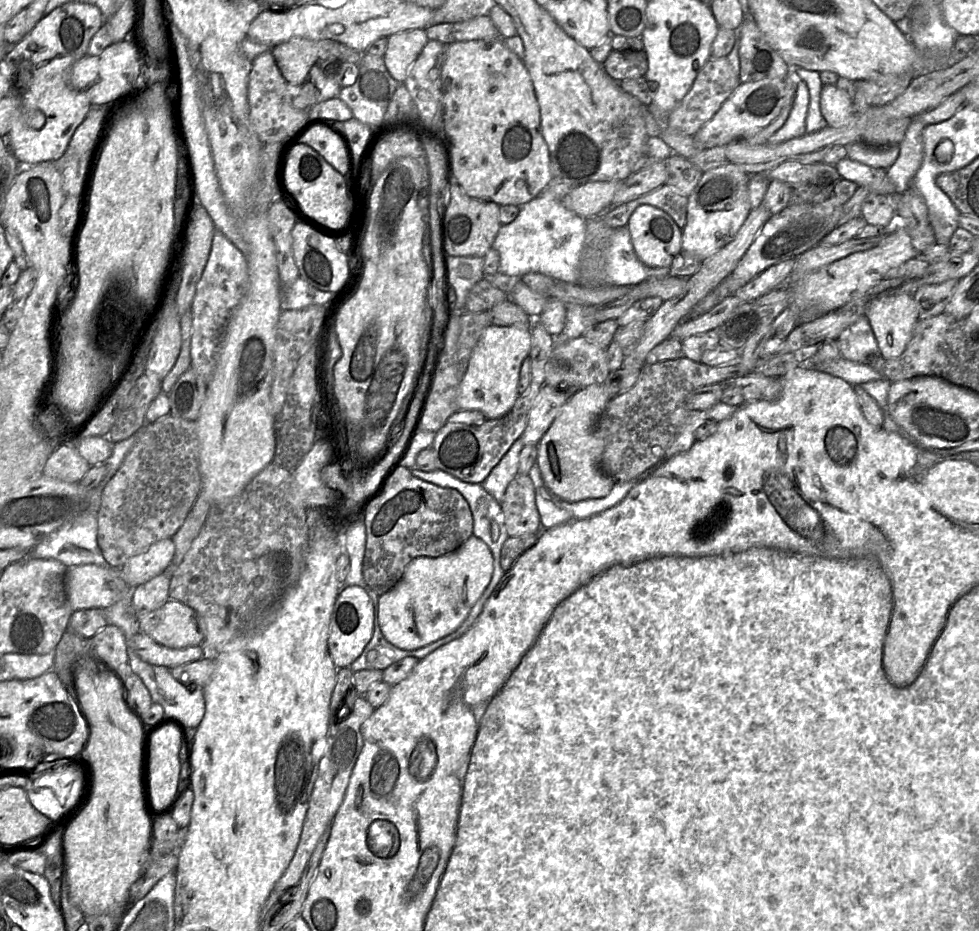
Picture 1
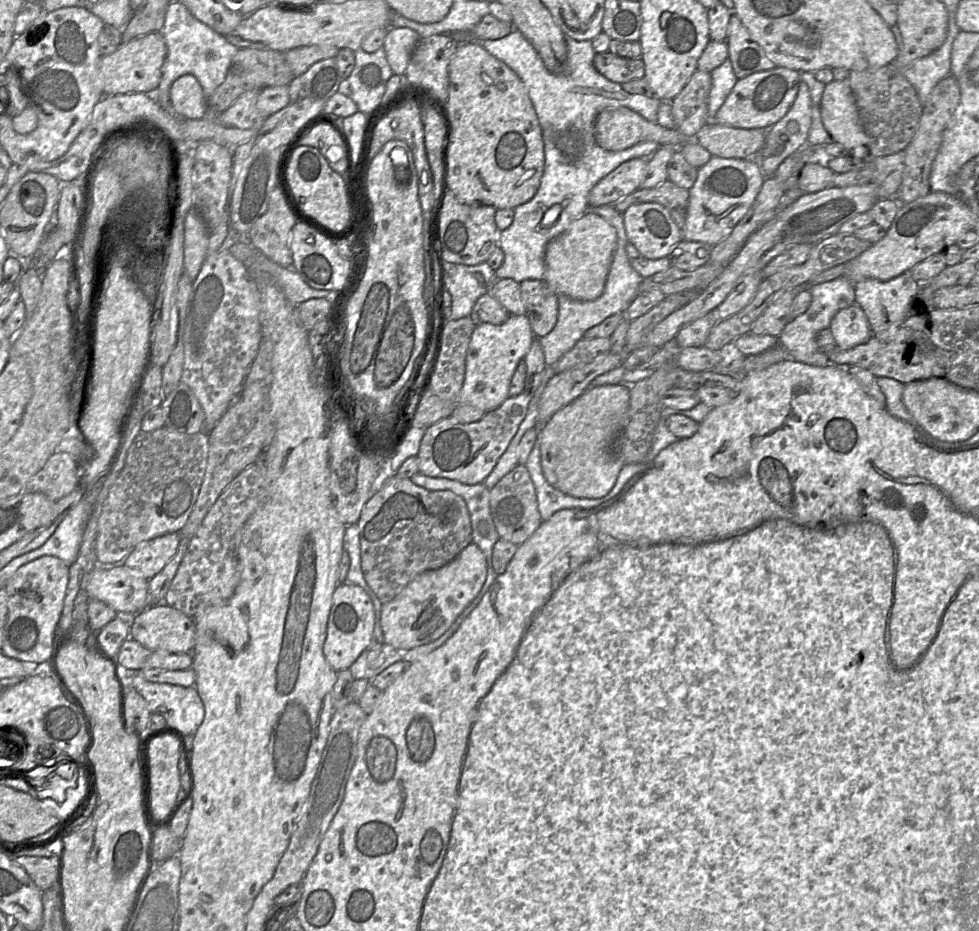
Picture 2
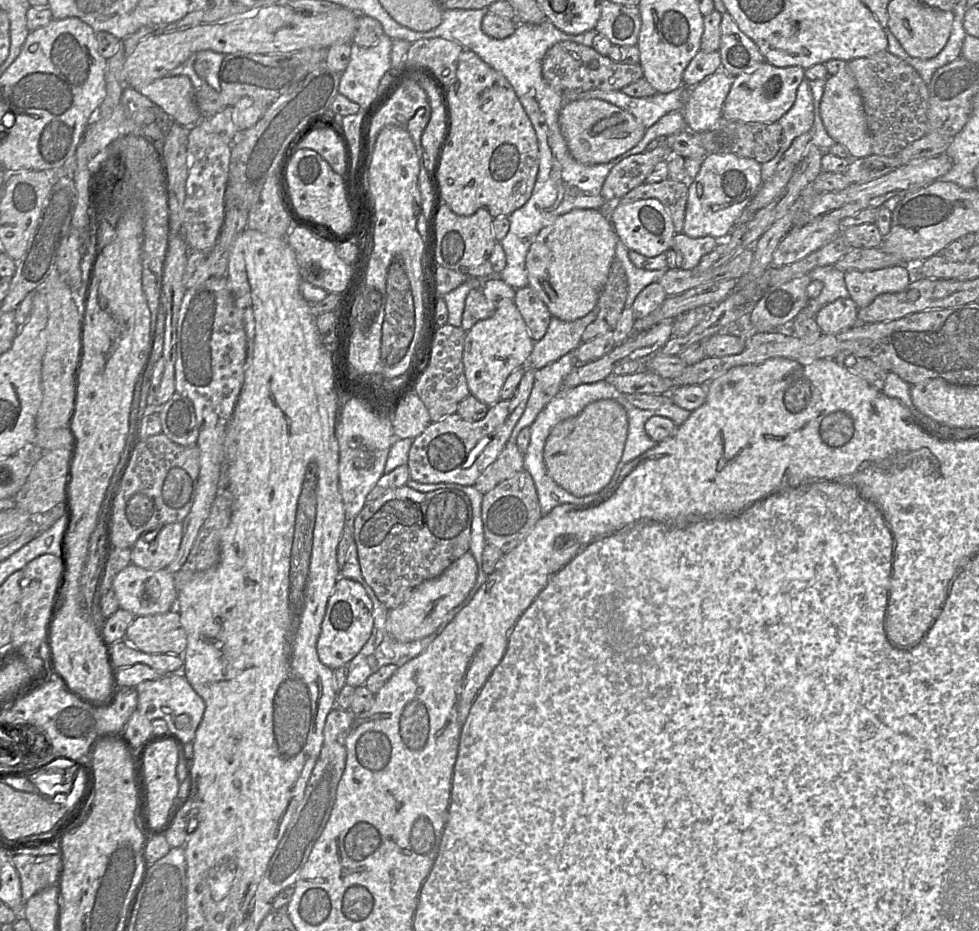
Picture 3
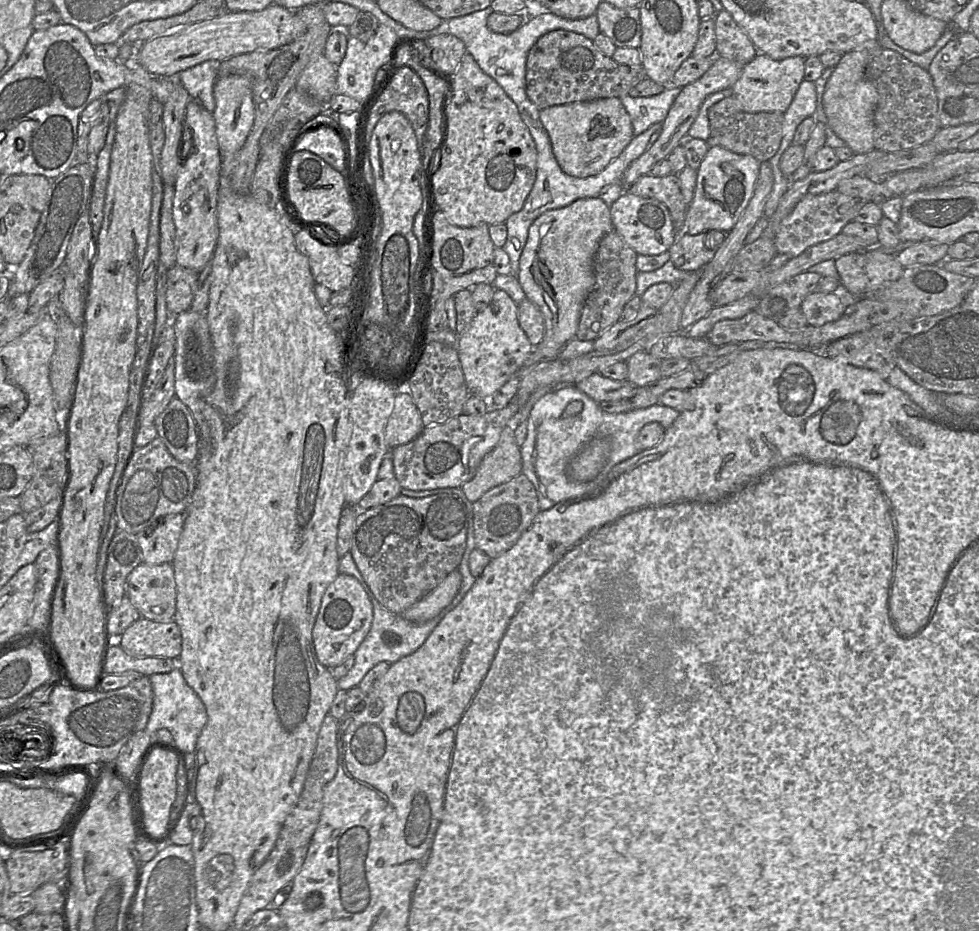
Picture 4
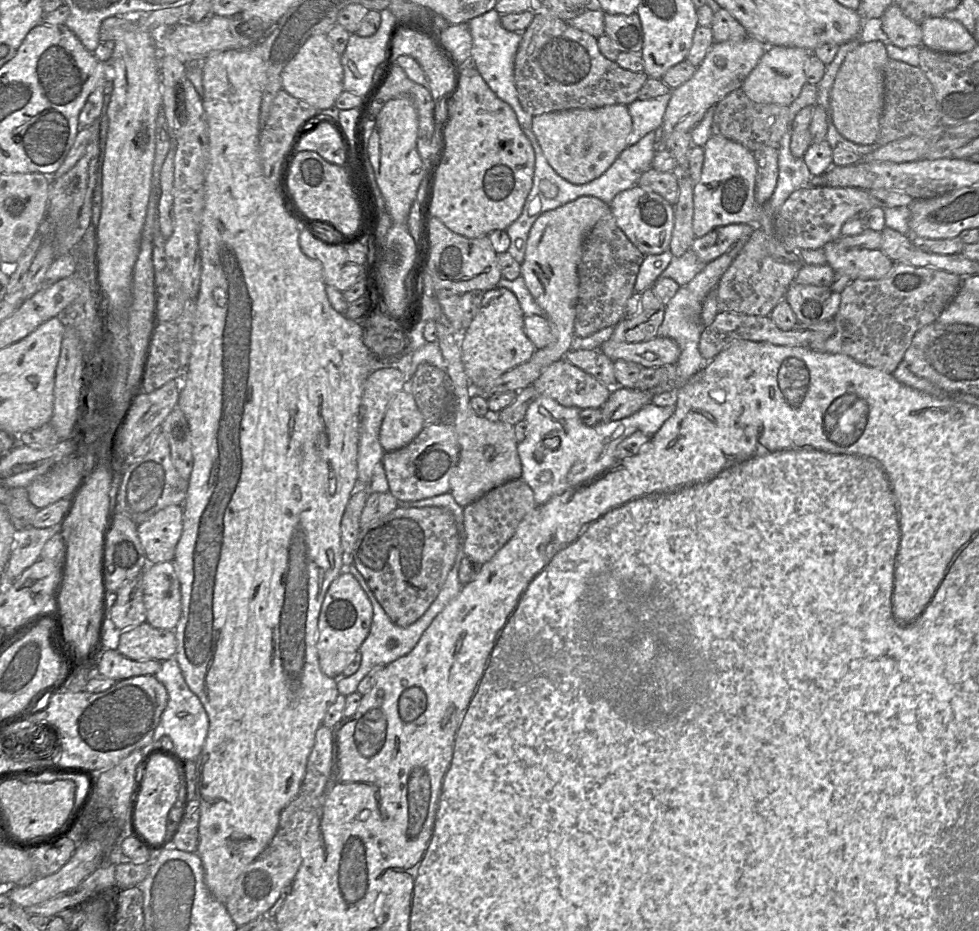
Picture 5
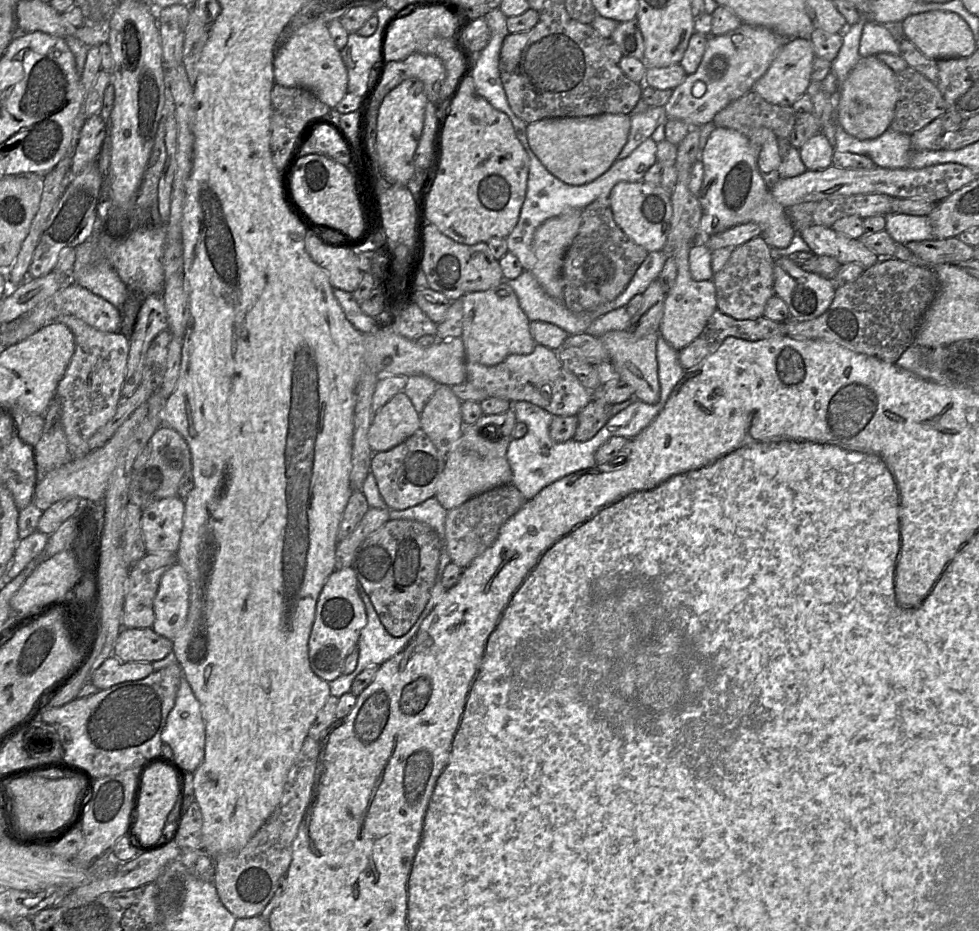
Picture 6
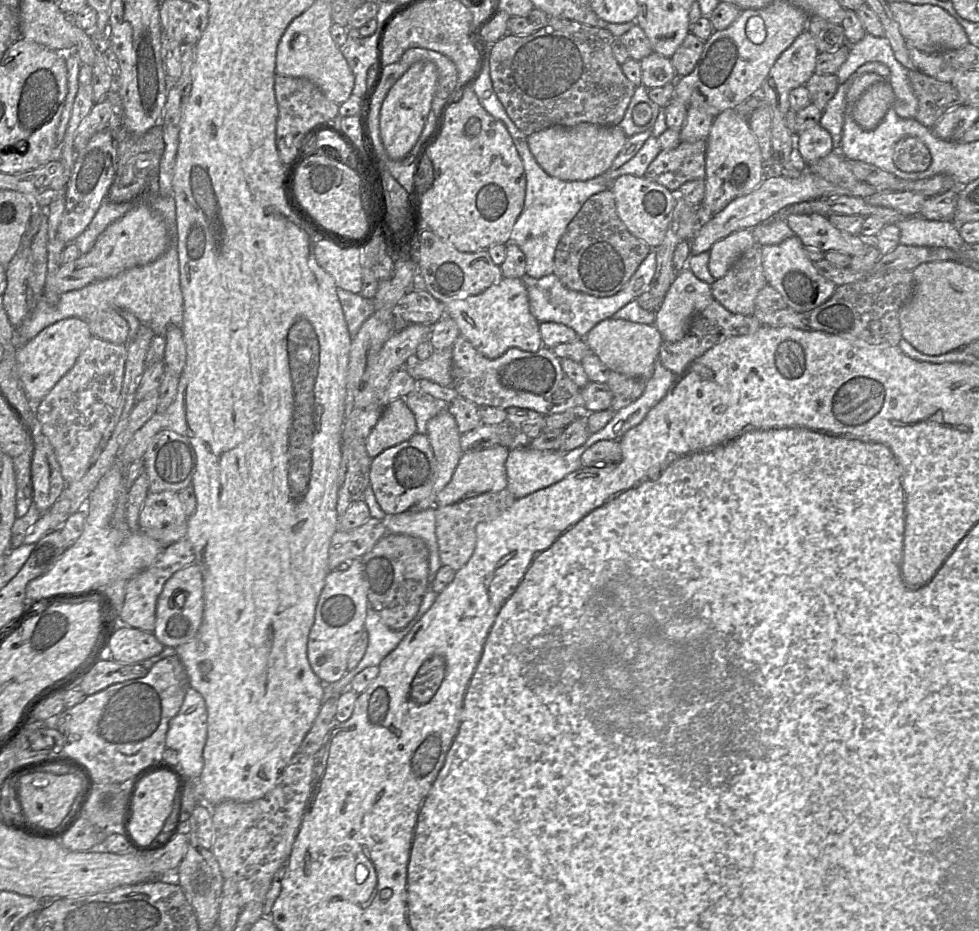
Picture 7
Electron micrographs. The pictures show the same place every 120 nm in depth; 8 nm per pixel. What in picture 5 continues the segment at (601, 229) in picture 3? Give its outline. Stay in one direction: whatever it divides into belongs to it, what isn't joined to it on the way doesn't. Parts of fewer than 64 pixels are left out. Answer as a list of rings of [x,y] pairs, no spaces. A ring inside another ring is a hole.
[[[581,196],[556,209],[543,213],[533,223],[528,239],[521,276],[543,315],[550,322],[554,339],[546,347],[537,349],[533,356],[482,388],[473,388],[473,394],[482,394],[486,399],[494,394],[518,392],[531,385],[542,371],[555,361],[564,359],[571,350],[574,339],[575,306],[579,290],[578,263],[583,242],[595,223],[609,210],[610,206],[594,196]]]

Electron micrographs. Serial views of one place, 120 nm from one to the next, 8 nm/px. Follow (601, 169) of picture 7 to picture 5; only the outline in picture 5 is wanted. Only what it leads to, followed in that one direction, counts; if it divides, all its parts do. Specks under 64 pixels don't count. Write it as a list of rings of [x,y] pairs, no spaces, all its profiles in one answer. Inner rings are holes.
[[[628,105],[570,109],[533,117],[532,129],[554,171],[572,184],[585,184],[603,174],[627,146],[632,131]]]

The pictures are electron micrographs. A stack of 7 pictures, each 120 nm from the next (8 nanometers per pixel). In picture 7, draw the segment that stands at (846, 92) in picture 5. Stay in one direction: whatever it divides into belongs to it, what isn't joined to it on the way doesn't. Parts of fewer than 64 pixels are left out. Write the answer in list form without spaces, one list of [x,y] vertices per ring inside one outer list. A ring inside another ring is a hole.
[[[888,80],[873,84],[856,102],[855,122],[866,131],[875,129],[893,106],[895,94]]]

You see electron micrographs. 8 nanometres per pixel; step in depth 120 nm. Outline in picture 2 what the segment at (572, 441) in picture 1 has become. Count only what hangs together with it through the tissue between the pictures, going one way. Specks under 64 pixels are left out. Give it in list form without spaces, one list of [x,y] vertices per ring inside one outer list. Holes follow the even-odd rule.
[[[603,385],[588,388],[583,395],[566,405],[539,429],[541,464],[546,480],[558,490],[579,499],[600,499],[613,488],[624,461],[612,451],[616,438],[628,422],[630,386]]]

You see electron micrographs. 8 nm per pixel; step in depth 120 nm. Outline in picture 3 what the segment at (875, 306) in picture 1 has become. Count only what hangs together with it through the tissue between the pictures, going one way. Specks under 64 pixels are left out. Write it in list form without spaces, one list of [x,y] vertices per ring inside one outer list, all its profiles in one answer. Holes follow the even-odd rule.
[[[899,264],[877,270],[849,270],[844,273],[849,298],[858,308],[864,308],[880,294],[901,292],[915,277],[914,267]]]

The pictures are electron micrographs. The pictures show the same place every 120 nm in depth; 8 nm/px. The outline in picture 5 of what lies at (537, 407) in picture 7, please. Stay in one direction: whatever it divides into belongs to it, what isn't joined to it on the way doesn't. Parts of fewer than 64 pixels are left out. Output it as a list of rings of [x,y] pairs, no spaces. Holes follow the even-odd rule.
[[[566,359],[546,367],[533,385],[538,396],[548,396],[565,407],[579,409],[600,408],[613,389]]]

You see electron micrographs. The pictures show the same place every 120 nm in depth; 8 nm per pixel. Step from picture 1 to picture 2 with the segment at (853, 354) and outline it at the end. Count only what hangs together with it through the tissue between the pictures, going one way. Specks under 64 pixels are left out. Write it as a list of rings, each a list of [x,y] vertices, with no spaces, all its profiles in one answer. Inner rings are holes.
[[[856,304],[840,310],[831,320],[829,329],[841,350],[866,343],[873,336],[864,311]]]

